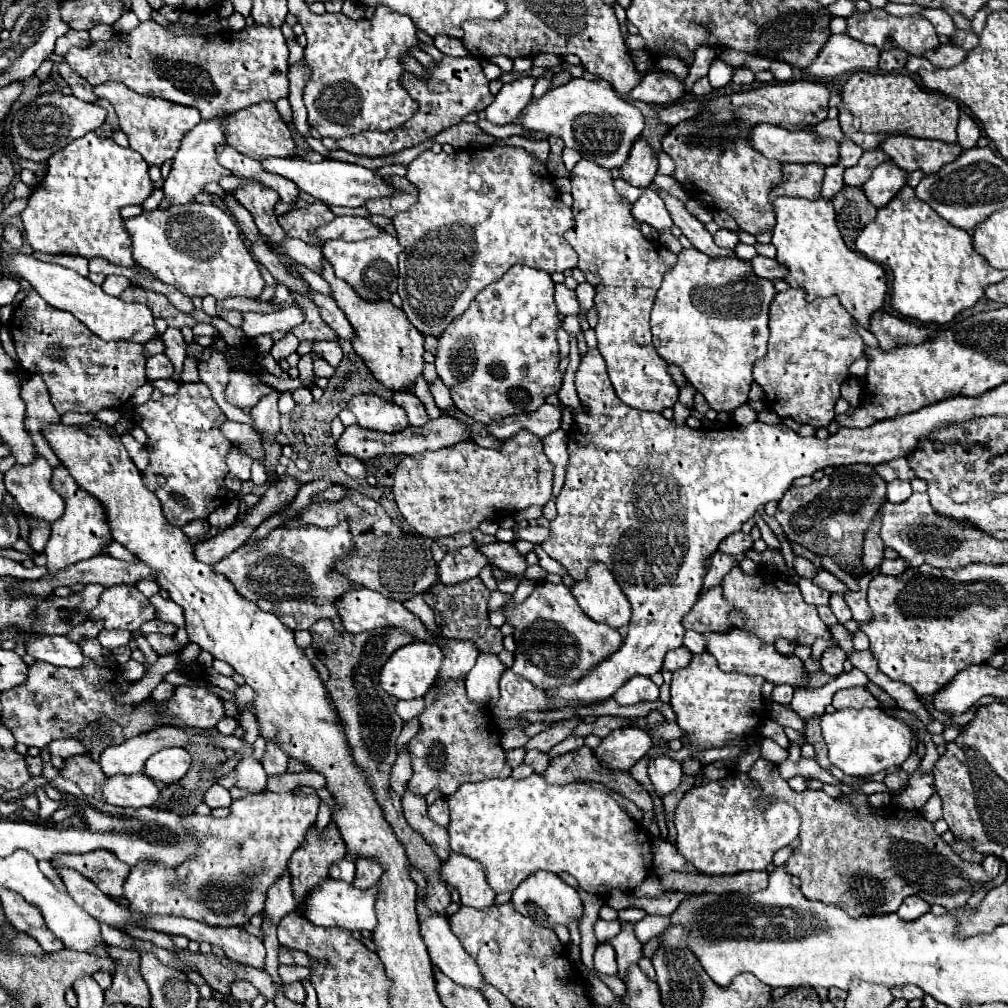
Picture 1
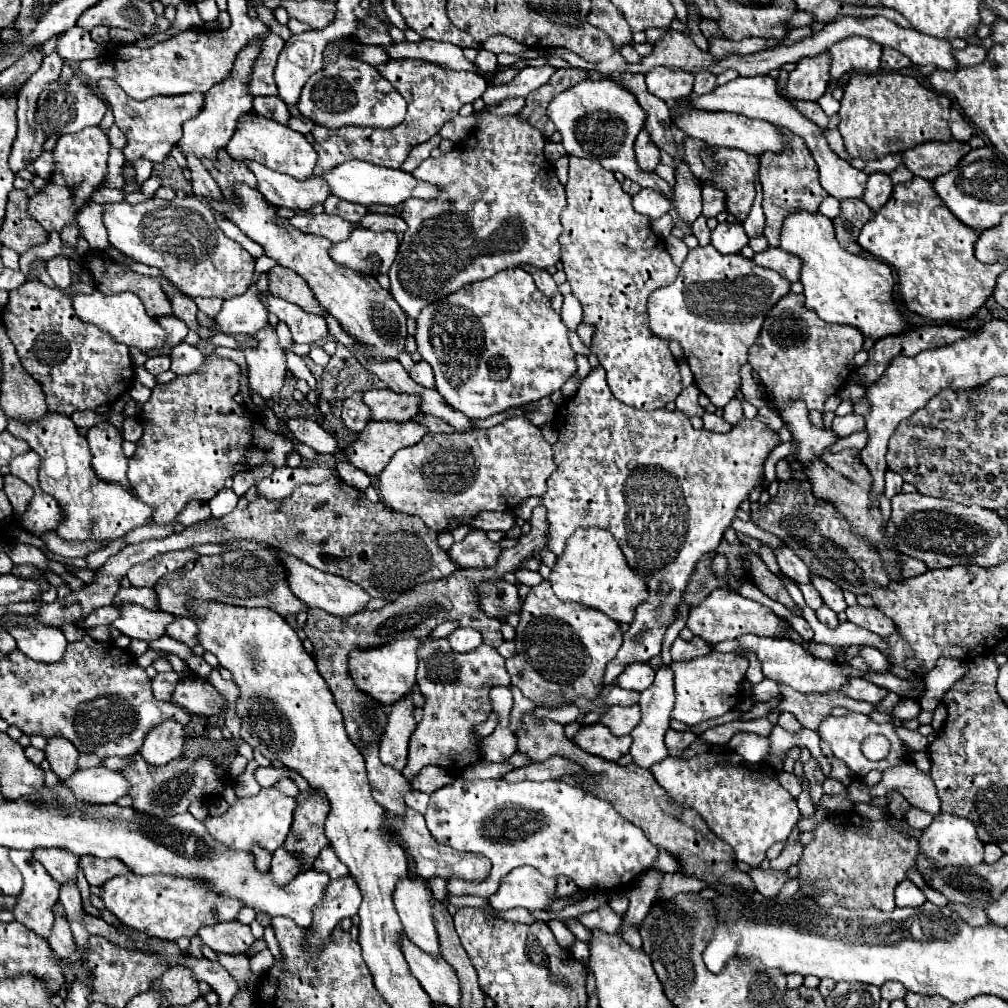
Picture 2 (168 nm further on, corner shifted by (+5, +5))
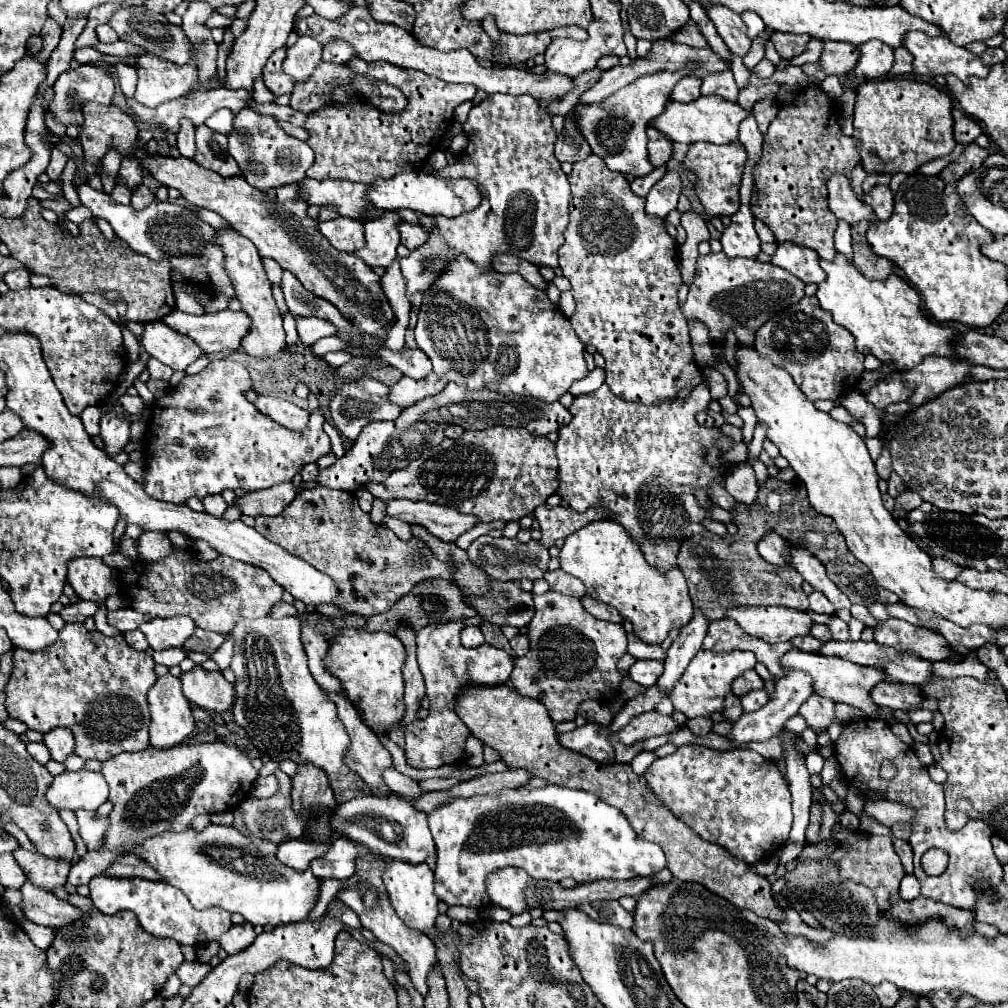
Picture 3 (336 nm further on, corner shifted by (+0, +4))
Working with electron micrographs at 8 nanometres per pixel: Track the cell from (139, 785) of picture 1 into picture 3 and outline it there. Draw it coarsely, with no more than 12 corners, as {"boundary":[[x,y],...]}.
{"boundary":[[65,771],[45,797],[55,809],[95,811],[107,801],[101,773]]}

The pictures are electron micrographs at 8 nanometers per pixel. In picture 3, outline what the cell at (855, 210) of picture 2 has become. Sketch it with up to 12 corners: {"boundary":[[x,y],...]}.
{"boundary":[[857,223],[853,233],[853,263],[869,279],[887,279],[893,263],[869,249],[865,231]]}

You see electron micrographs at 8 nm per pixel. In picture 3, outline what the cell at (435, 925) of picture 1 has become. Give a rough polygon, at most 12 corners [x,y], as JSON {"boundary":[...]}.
{"boundary":[[389,859],[387,897],[411,929],[439,915],[427,863]]}

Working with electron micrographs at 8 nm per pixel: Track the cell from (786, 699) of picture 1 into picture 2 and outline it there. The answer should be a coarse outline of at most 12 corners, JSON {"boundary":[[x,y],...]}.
{"boundary":[[764,678],[752,686],[762,702],[780,698],[780,688],[774,680]]}

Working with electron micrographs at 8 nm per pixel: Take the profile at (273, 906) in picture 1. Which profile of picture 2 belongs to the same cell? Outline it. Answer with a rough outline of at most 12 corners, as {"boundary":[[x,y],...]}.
{"boundary":[[280,846],[272,854],[270,874],[286,886],[298,874],[298,860]]}

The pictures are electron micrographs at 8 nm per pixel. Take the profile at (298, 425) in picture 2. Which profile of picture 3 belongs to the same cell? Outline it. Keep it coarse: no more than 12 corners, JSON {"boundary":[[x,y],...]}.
{"boundary":[[259,395],[255,407],[279,425],[301,431],[309,413],[279,397]]}

